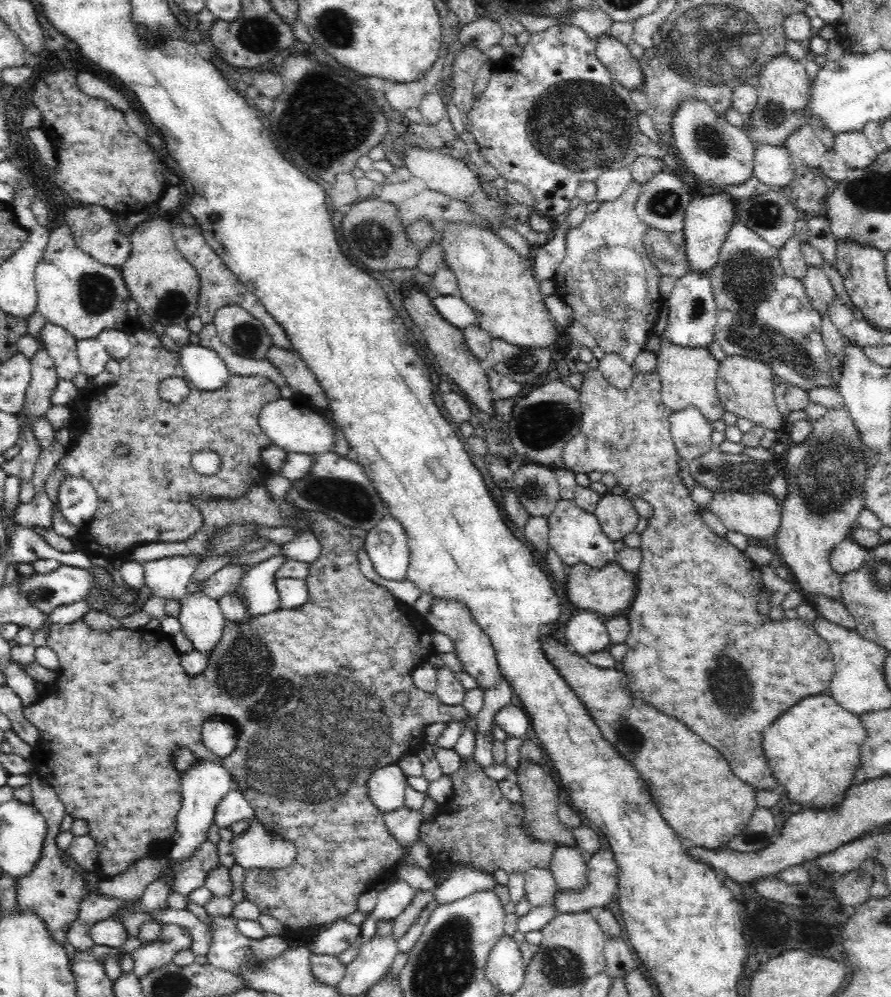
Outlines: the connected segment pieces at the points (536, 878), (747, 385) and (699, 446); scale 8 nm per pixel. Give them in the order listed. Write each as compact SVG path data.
M532 868L524 873L525 896L530 906L542 906L554 901L558 890L550 868Z
M730 356L719 363L716 388L725 411L746 418L753 425L778 431L786 417L778 412L774 399L773 373L768 365L740 356Z
M690 406L679 412L670 412L669 423L676 452L683 463L690 462L715 448L710 439L713 431L711 422L705 420L696 407Z

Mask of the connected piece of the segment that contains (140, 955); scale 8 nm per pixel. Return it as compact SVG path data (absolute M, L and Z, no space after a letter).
M176 924L160 926L159 937L155 941L142 943L133 954L133 973L142 978L152 970L158 970L166 964L173 963L174 954L180 950L188 950L191 940L189 932Z

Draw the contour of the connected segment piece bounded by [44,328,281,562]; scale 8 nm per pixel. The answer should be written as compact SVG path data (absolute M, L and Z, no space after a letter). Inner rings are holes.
M135 328L127 332L128 341L131 343L131 352L129 356L122 359L119 364L121 367L120 379L112 386L98 386L97 390L92 392L93 394L86 401L83 400L82 396L78 396L74 402L73 421L70 427L77 429L77 438L74 444L68 448L66 454L59 459L53 472L48 476L46 480L46 489L44 490L50 497L53 503L56 502L55 497L58 494L59 487L65 482L65 479L82 478L96 490L99 500L98 508L93 514L92 520L89 520L88 524L79 529L78 542L84 547L85 552L89 557L102 556L108 561L118 562L122 558L128 557L130 550L138 546L144 546L146 544L155 542L184 542L189 538L192 538L194 534L200 530L202 520L200 511L193 504L193 498L199 497L200 495L216 497L216 498L236 498L242 496L254 482L264 482L264 474L267 474L267 468L261 461L261 454L265 448L274 445L273 442L268 438L260 425L258 424L259 415L264 406L279 400L280 392L279 388L276 387L268 378L264 376L238 376L232 375L228 380L226 386L222 387L215 394L208 394L207 391L197 389L196 387L190 386L189 396L183 402L179 404L171 404L160 399L159 396L159 385L162 380L166 378L172 378L174 376L179 378L185 378L184 368L181 366L180 352L170 352L161 343L161 338L158 337L154 332L144 332L141 329ZM117 446L128 446L130 448L129 453L126 456L118 456L114 453L114 449ZM201 450L212 450L218 453L220 456L220 471L215 476L202 476L198 472L194 471L194 466L191 465L191 458L195 452Z

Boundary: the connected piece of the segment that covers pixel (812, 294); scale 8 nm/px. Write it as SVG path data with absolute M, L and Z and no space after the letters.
M807 266L801 281L805 286L805 293L810 299L812 306L819 314L828 315L828 306L832 302L832 298L837 296L830 285L830 280L826 277L826 272L822 267Z

